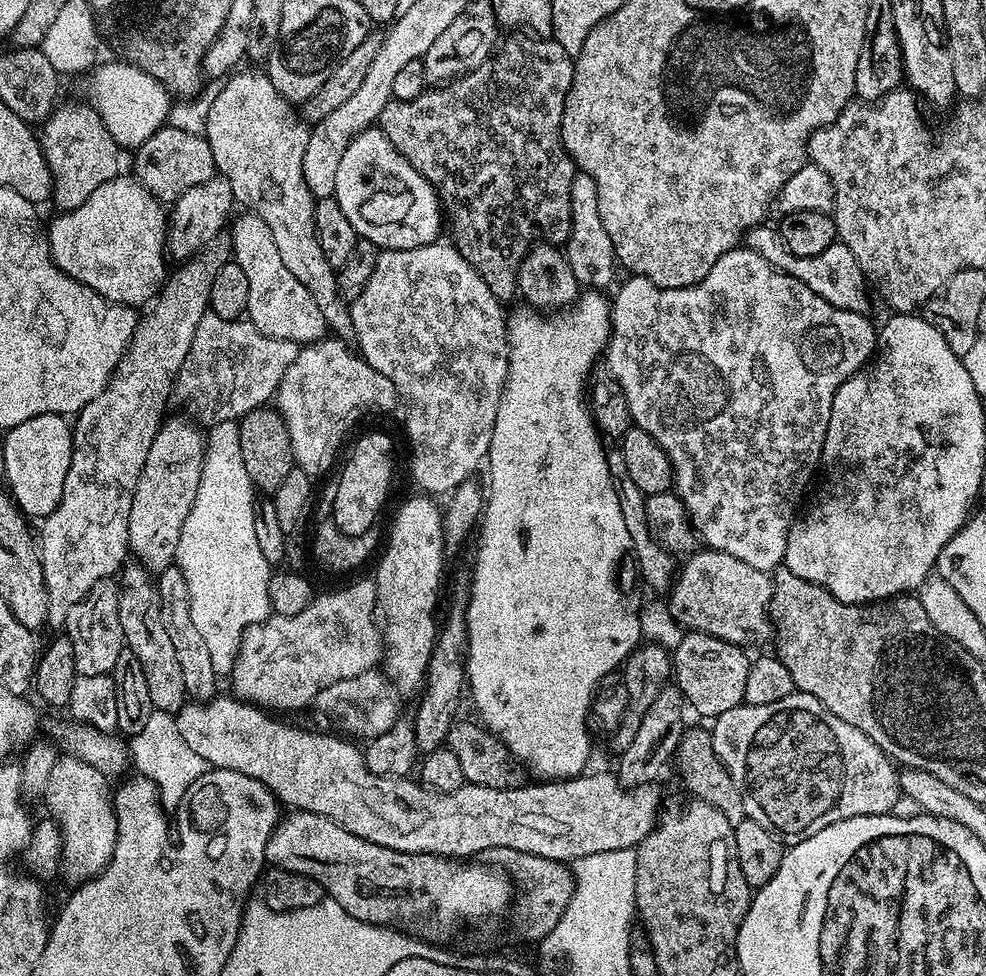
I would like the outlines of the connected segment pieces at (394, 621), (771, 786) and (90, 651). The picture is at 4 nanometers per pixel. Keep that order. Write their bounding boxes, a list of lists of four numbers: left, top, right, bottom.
[[374,495,446,694],[710,692,902,846],[63,582,125,676]]

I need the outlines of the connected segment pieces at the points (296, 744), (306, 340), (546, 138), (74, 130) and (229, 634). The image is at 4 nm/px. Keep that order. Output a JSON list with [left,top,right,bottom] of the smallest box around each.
[[175,694,662,862],[230,211,326,346],[378,34,578,302],[38,103,122,212],[175,420,274,674]]

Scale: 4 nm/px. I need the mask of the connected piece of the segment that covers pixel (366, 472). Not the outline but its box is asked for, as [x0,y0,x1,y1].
[331,432,392,534]

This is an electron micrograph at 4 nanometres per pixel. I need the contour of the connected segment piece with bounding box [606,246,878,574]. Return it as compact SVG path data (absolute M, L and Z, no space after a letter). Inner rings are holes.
M737 246L722 254L722 258L710 266L710 274L706 274L706 278L685 288L663 288L641 276L629 275L627 279L617 290L616 300L614 296L611 301L612 333L608 335L606 363L618 386L622 386L622 394L626 394L626 406L630 406L633 425L646 431L667 454L672 468L672 484L699 539L711 551L725 552L730 554L730 558L746 562L746 566L754 566L754 570L771 574L783 565L788 531L798 516L796 507L812 475L815 472L817 475L821 467L820 455L826 442L826 426L830 426L830 406L834 406L834 394L846 378L861 371L871 361L876 351L877 325L872 325L865 313L830 306L830 302L818 298L810 286L798 278L787 276L785 272L779 272L773 264L766 262L766 258L762 258L762 254L754 254L754 250L747 246Z

